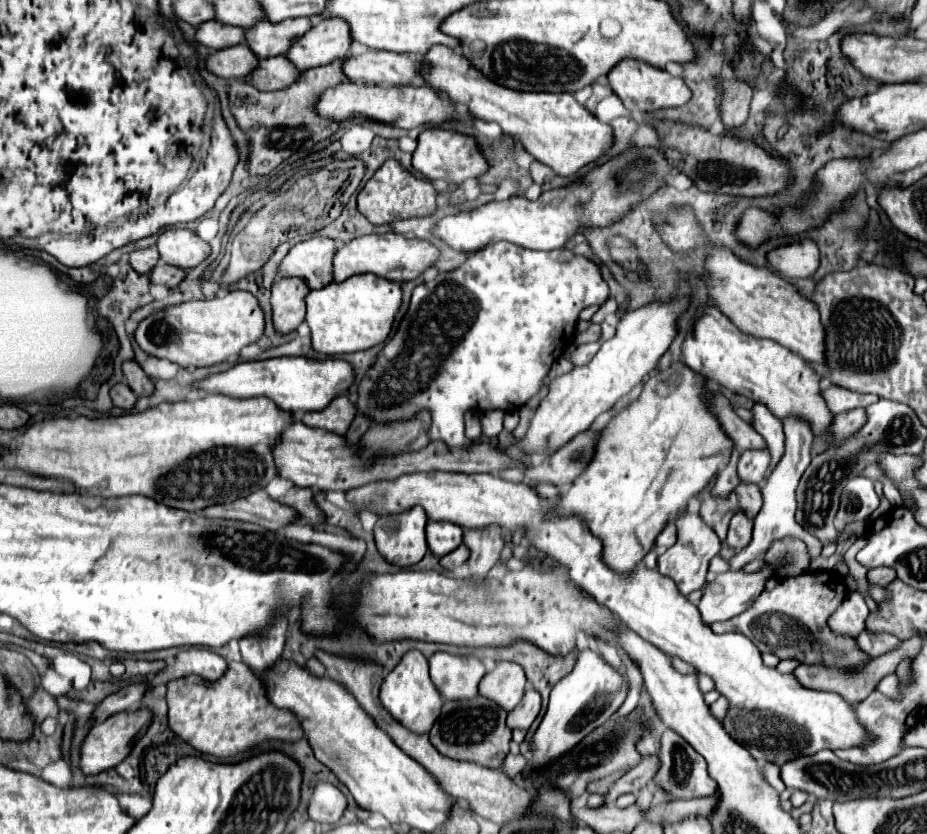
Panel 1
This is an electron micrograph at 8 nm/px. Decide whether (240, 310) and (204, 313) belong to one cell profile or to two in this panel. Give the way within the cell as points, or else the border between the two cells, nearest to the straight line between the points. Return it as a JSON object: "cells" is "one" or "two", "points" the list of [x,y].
{"cells":"one","points":[[224,308]]}

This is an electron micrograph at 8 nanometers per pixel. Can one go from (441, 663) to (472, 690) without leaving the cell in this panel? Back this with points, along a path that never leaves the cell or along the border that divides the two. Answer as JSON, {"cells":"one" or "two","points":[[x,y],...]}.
{"cells":"one","points":[[449,659]]}

